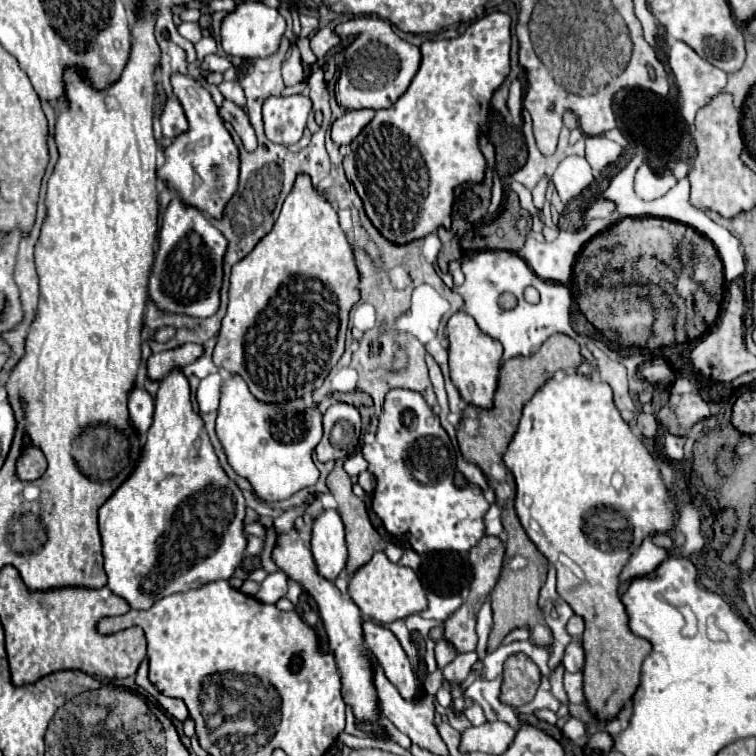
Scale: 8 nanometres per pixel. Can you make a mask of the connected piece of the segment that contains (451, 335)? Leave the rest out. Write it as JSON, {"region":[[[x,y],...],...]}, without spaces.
{"region":[[[455,312],[447,322],[447,338],[449,338],[449,370],[455,388],[459,390],[465,402],[471,402],[481,408],[491,408],[493,392],[497,388],[497,370],[501,366],[503,348],[491,336],[485,336],[481,328],[477,328],[475,320],[465,312]]]}

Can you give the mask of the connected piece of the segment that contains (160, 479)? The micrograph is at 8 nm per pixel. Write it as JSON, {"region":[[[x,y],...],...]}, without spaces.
{"region":[[[173,370],[171,374],[167,374],[159,386],[157,398],[155,398],[155,416],[153,416],[153,424],[147,432],[147,442],[143,446],[143,458],[137,464],[137,468],[133,470],[133,474],[129,476],[129,480],[125,480],[115,494],[99,508],[99,532],[101,532],[101,540],[103,540],[103,558],[105,558],[105,572],[109,578],[109,588],[113,594],[121,596],[127,600],[127,604],[131,608],[137,610],[149,610],[157,600],[169,596],[169,594],[177,594],[177,592],[187,592],[193,588],[201,588],[209,582],[217,582],[217,580],[227,580],[231,578],[233,570],[239,566],[241,558],[243,558],[243,550],[247,546],[245,534],[243,534],[243,518],[245,518],[245,498],[239,490],[239,486],[223,472],[213,446],[209,442],[207,430],[203,426],[203,420],[199,414],[193,412],[191,408],[191,396],[189,396],[189,382],[187,378],[181,374],[181,370]]]}

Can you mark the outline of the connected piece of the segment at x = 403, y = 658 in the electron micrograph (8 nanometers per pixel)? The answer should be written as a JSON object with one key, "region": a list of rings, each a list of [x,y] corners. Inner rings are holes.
{"region":[[[365,620],[363,640],[371,654],[377,658],[377,662],[381,664],[381,668],[385,670],[387,680],[399,690],[399,694],[405,700],[413,700],[417,696],[419,682],[407,654],[403,652],[393,632],[381,624],[375,624],[373,620]]]}

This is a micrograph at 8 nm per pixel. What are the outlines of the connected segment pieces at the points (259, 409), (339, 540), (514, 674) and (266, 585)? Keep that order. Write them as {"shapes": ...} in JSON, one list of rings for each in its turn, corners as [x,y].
{"shapes":[[[[229,376],[223,382],[215,431],[217,438],[223,444],[223,450],[227,454],[231,468],[239,476],[243,476],[251,482],[253,492],[263,502],[281,502],[281,500],[293,496],[297,490],[313,486],[319,478],[319,470],[311,460],[311,452],[317,446],[317,442],[321,440],[321,414],[317,412],[317,406],[309,398],[293,400],[287,404],[263,404],[263,402],[255,400],[255,396],[249,392],[249,388],[241,376]]],[[[325,510],[315,518],[311,534],[311,554],[315,558],[319,574],[327,580],[335,580],[337,574],[345,568],[347,546],[343,522],[337,510]]],[[[523,652],[509,656],[503,668],[503,684],[501,684],[501,702],[513,708],[519,708],[533,700],[537,688],[541,684],[541,672],[529,656]]],[[[277,570],[277,572],[269,574],[261,582],[261,588],[255,594],[255,598],[261,600],[261,602],[265,602],[265,604],[275,604],[285,594],[287,594],[287,574],[281,572],[281,570]]]]}

